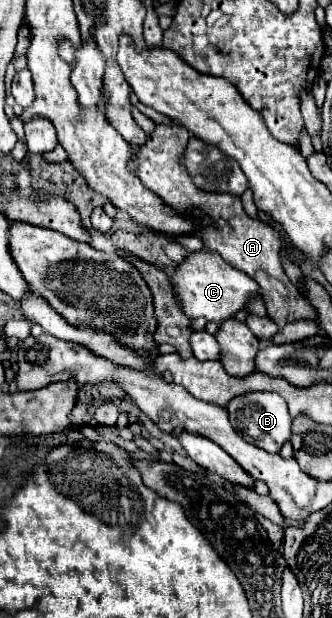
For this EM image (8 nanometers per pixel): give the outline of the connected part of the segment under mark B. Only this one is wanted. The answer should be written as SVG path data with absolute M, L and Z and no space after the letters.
M248 392L248 394L236 396L228 404L228 414L230 414L230 422L232 422L234 430L244 440L248 440L250 444L254 444L270 454L280 452L284 442L288 442L292 436L292 416L288 412L288 406L282 400L282 396L278 396L274 392Z

